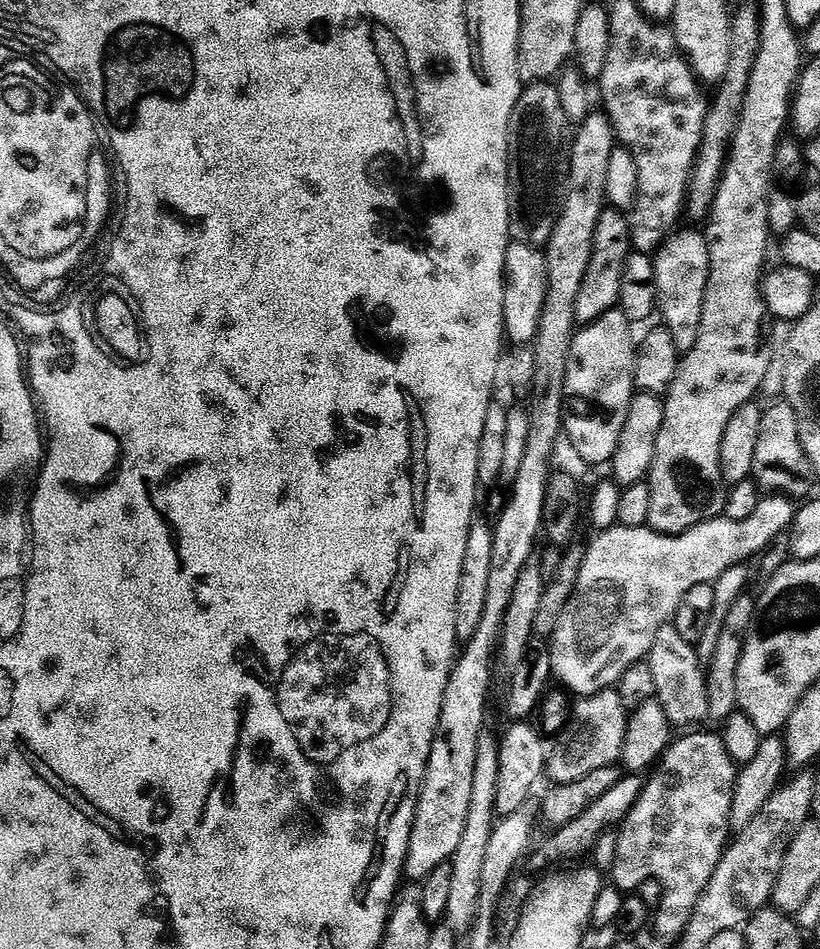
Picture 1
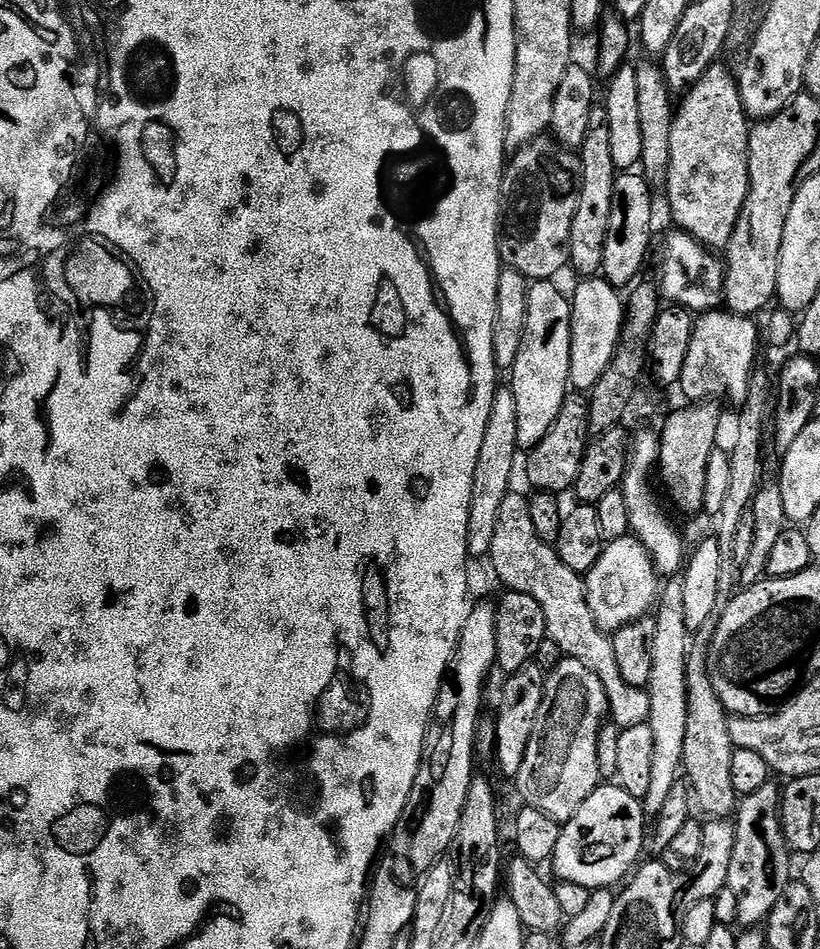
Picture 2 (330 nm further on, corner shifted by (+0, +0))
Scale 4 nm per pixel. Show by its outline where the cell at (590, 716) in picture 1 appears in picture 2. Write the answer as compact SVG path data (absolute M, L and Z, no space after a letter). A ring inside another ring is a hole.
M564 658L547 673L534 734L530 734L530 746L526 746L526 758L522 758L522 770L518 770L514 777L514 784L527 807L537 808L550 818L567 822L578 806L590 798L593 790L600 787L598 740L600 728L608 715L608 695L594 670L582 666L582 662Z

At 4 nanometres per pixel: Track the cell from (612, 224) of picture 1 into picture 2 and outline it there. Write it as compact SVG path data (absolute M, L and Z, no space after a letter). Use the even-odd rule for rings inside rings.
M593 107L590 124L586 130L586 142L578 150L578 155L580 157L580 197L578 198L578 210L574 214L574 222L570 226L568 258L571 271L576 271L577 277L592 278L600 272L602 266L602 246L606 242L606 225L610 222L610 202L614 198L614 182L618 175L618 170L614 166L614 158L610 158L610 126L608 125L608 113L603 107Z

